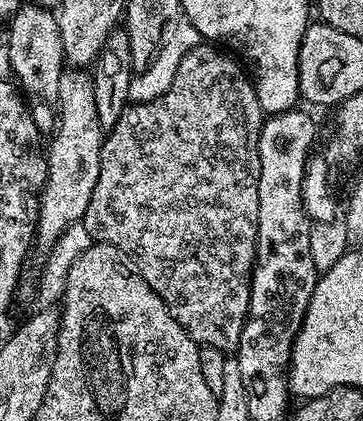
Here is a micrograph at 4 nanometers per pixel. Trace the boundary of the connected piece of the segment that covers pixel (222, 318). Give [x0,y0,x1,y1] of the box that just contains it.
[83,42,263,354]

